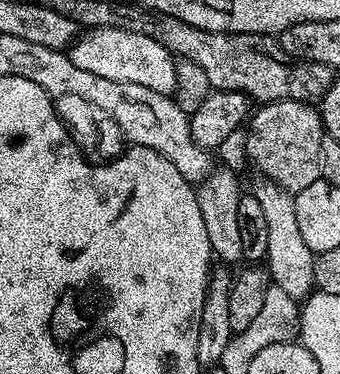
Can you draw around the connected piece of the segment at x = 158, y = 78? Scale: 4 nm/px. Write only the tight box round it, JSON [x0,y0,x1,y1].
[67,28,176,96]

